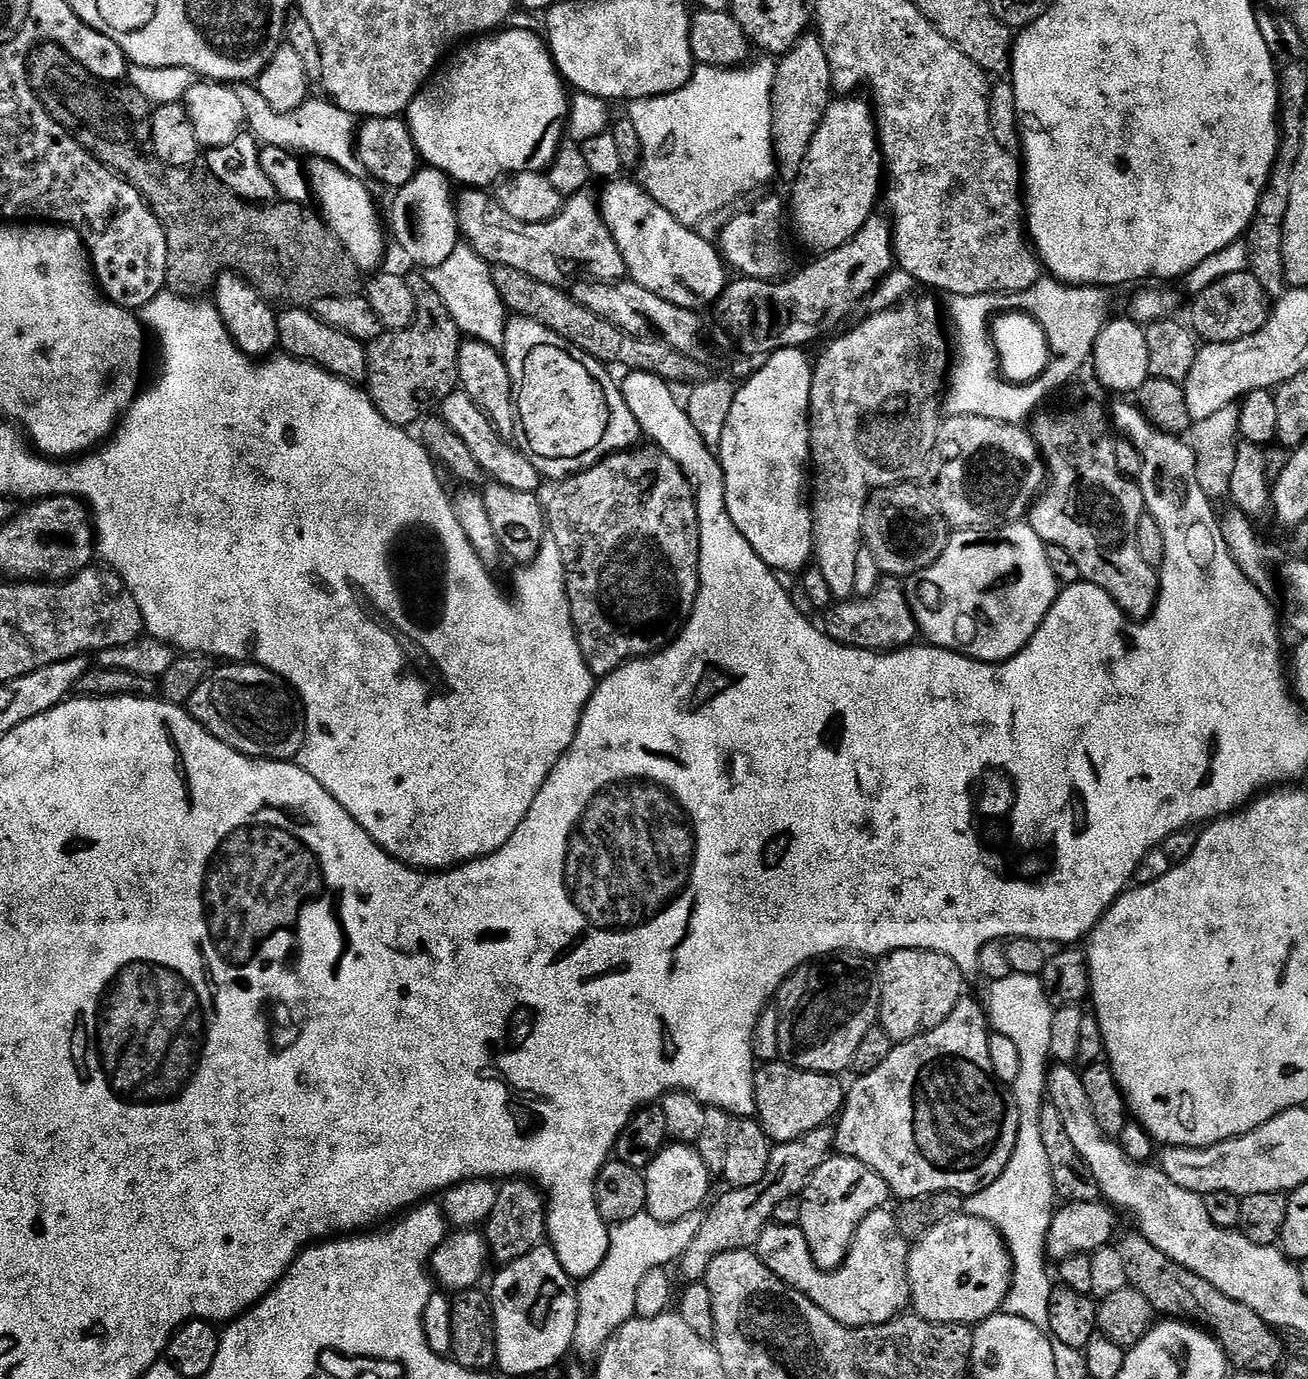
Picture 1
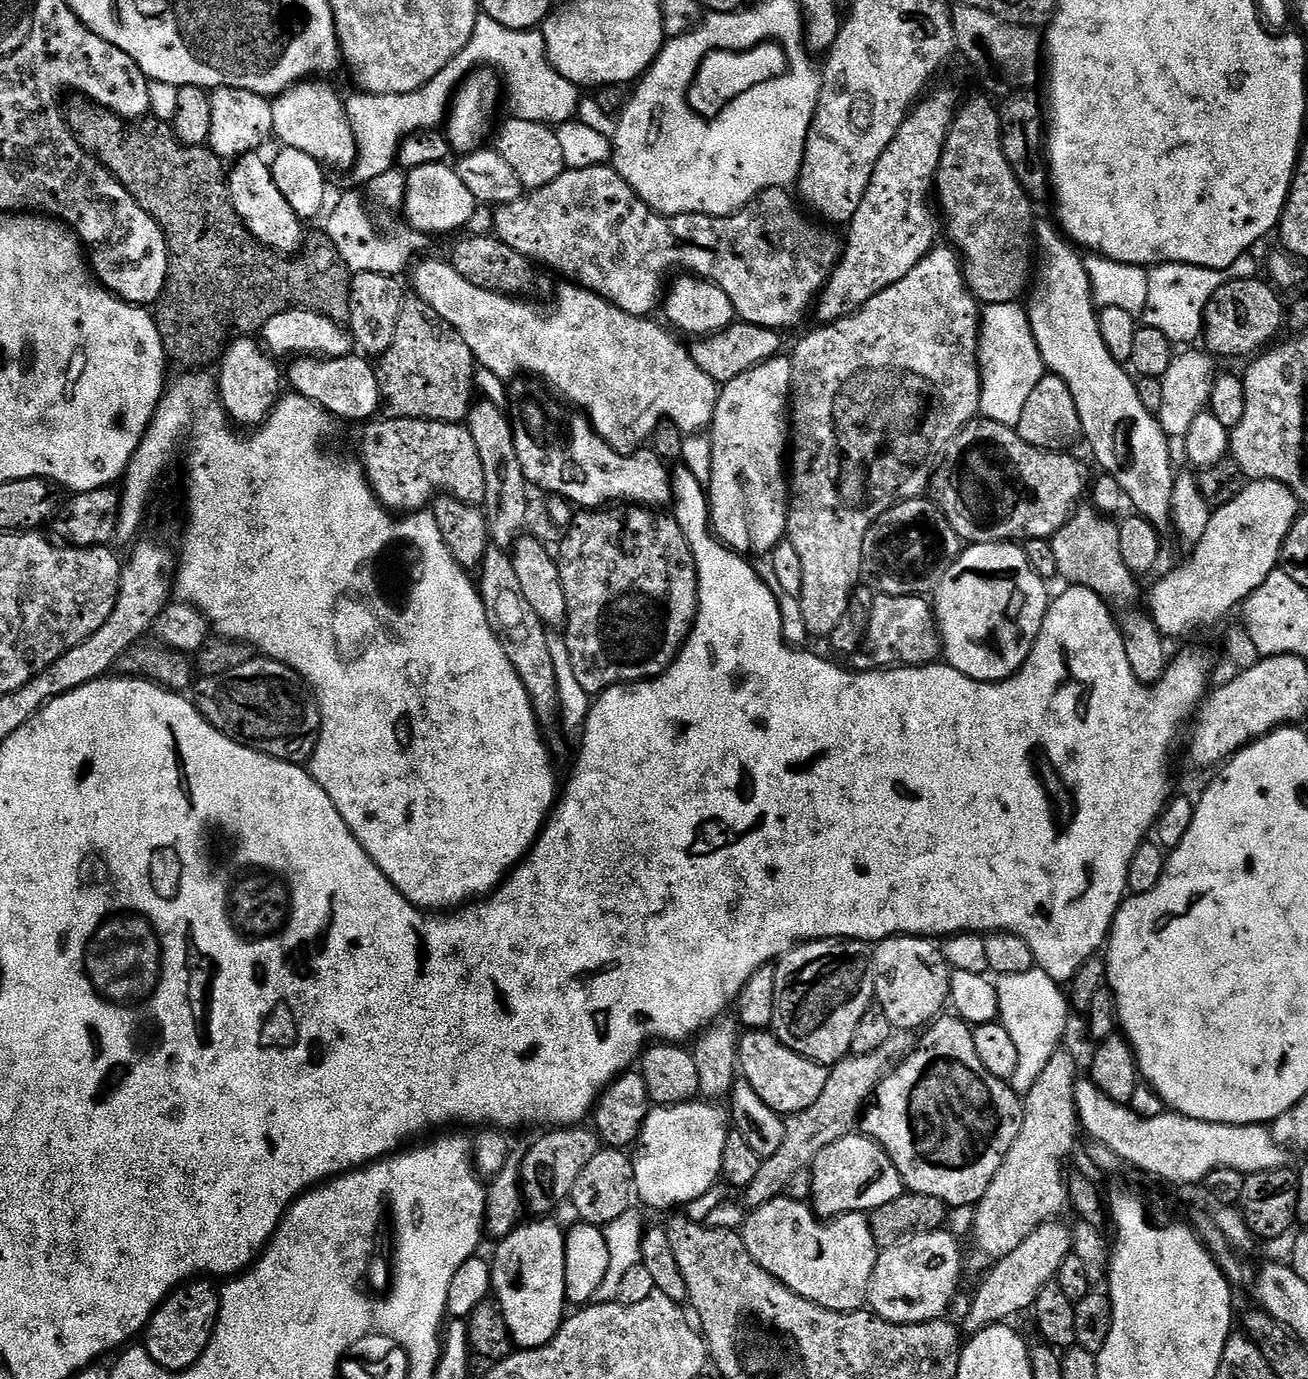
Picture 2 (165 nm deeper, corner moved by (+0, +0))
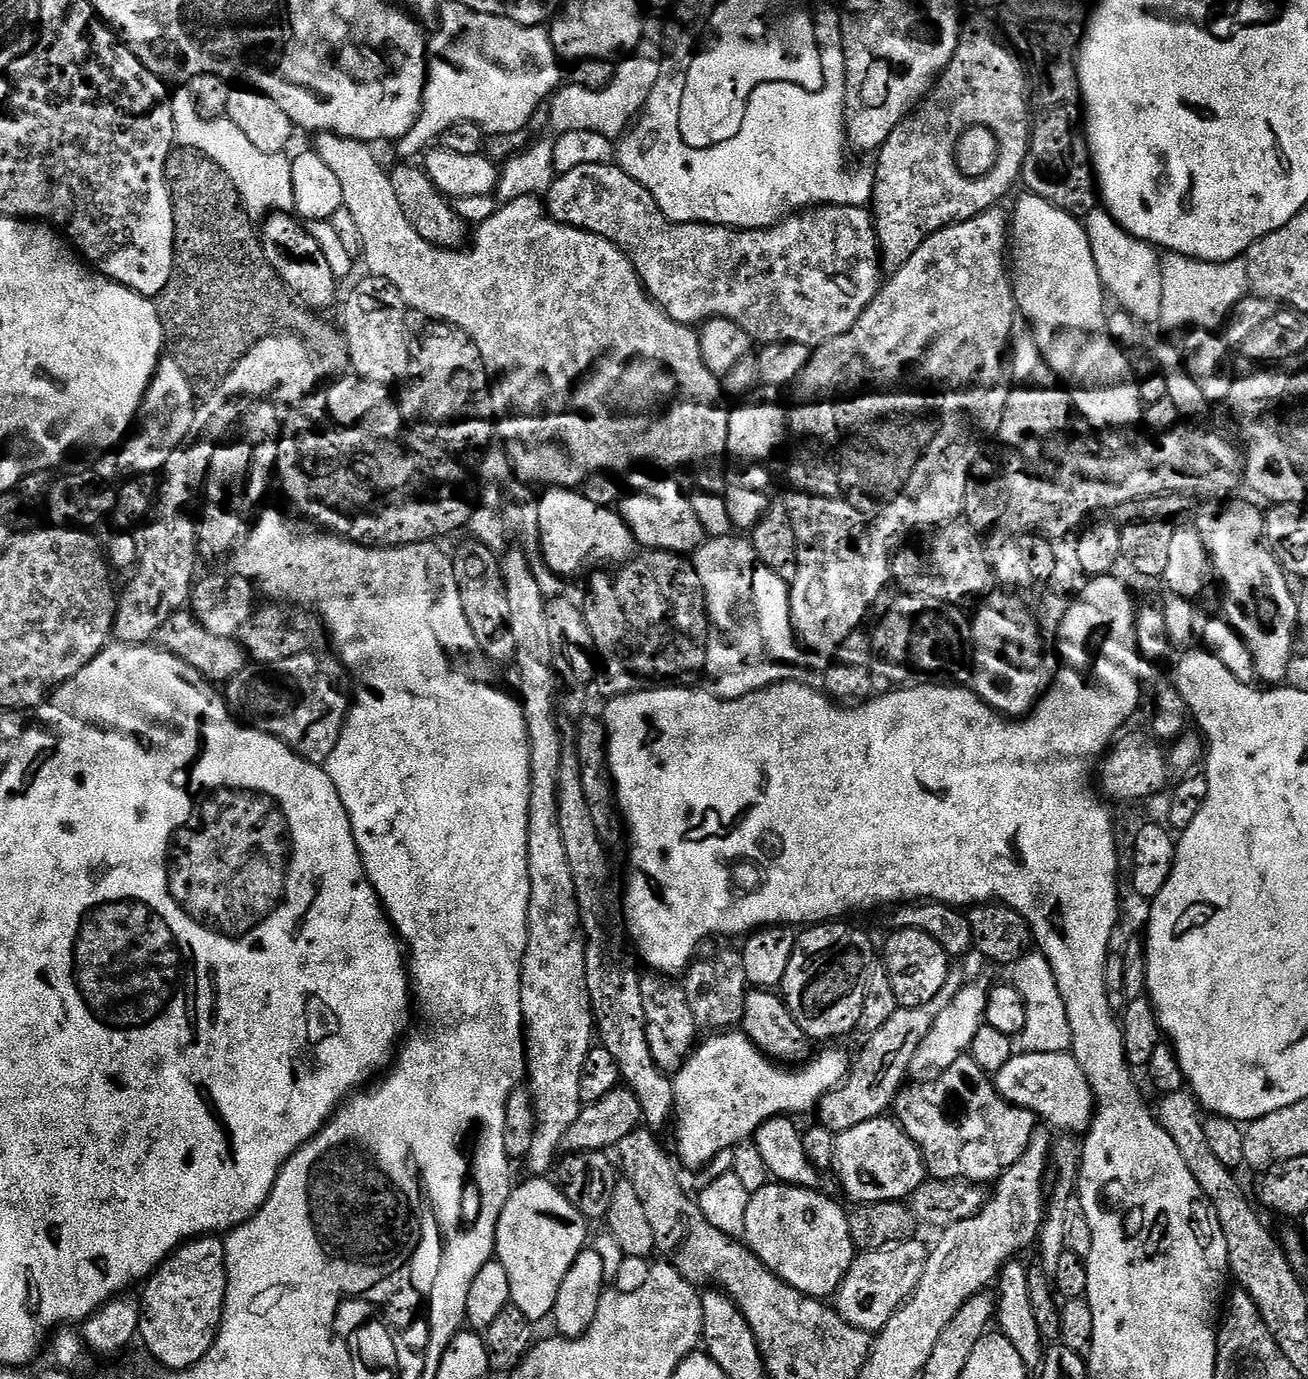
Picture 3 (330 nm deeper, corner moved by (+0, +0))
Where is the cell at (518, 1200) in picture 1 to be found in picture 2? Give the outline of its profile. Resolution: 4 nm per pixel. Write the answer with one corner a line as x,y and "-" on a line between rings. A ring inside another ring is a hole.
569,1126
545,1132
548,1133
541,1140
527,1147
520,1172
520,1190
528,1194
533,1188
552,1204
560,1204
563,1200
565,1203
571,1197
574,1182
578,1182
578,1174
582,1174
586,1162
590,1162
590,1158
600,1152
602,1141
588,1126

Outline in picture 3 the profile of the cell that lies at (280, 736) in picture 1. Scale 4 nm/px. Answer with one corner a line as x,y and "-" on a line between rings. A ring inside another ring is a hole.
312,654
245,667
228,681
223,692
223,703
237,721
279,741
289,752
309,762
327,761
350,707
349,699
336,689
335,682
320,669

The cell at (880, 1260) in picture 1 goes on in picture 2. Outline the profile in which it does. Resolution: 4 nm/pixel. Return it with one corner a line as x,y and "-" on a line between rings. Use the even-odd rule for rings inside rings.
785,1194
776,1196
770,1202
766,1202
762,1206
751,1209
747,1213
746,1219
742,1225
742,1235
744,1238
744,1245
750,1254
750,1258
754,1258
754,1262
758,1266
762,1266
762,1270
766,1270
775,1280
781,1280
789,1290
794,1294
798,1294
802,1298
806,1298
812,1304
816,1304
820,1308
825,1308
831,1312
859,1312
865,1307
868,1299
868,1283
874,1274
874,1266
876,1265
876,1258
878,1255
878,1245
872,1227
868,1224
868,1216
863,1212
851,1212
845,1216
838,1216
829,1219
827,1222
822,1222
821,1217
817,1216
815,1211
807,1203
804,1204
800,1200
791,1200
791,1195

